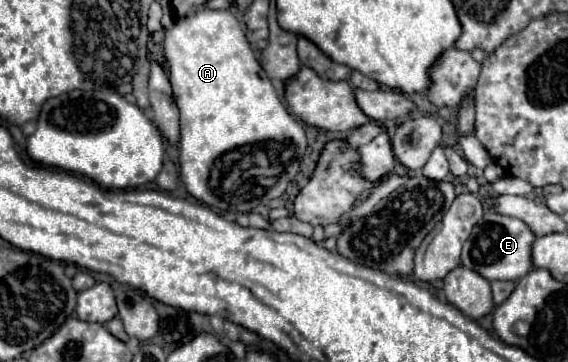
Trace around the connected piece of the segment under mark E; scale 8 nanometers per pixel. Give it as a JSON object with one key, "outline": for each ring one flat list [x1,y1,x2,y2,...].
{"outline":[[487,210,463,244,461,266,475,270,487,280,519,280,531,270,531,244,535,234,525,222]]}

